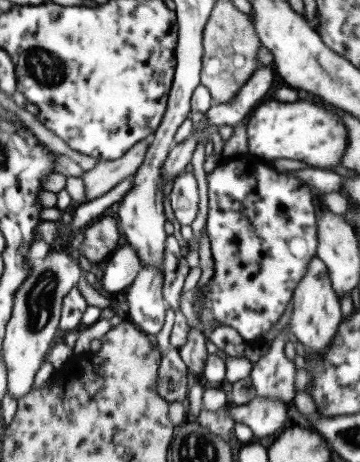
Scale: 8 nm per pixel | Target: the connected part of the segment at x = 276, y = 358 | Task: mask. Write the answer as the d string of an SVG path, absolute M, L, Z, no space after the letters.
M287 325L285 329L275 337L267 353L265 353L259 361L254 363L252 371L250 372L250 377L256 390L256 396L276 396L276 398L280 398L281 401L287 401L287 403L293 401L296 391L295 377L297 370L295 368L295 363L285 357L284 351L289 333L290 330Z

